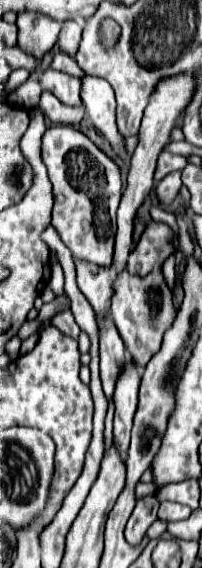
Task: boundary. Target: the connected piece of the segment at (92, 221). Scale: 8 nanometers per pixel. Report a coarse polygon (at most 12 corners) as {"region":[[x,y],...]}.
{"region":[[71,125],[45,131],[51,225],[111,267],[119,167]]}

